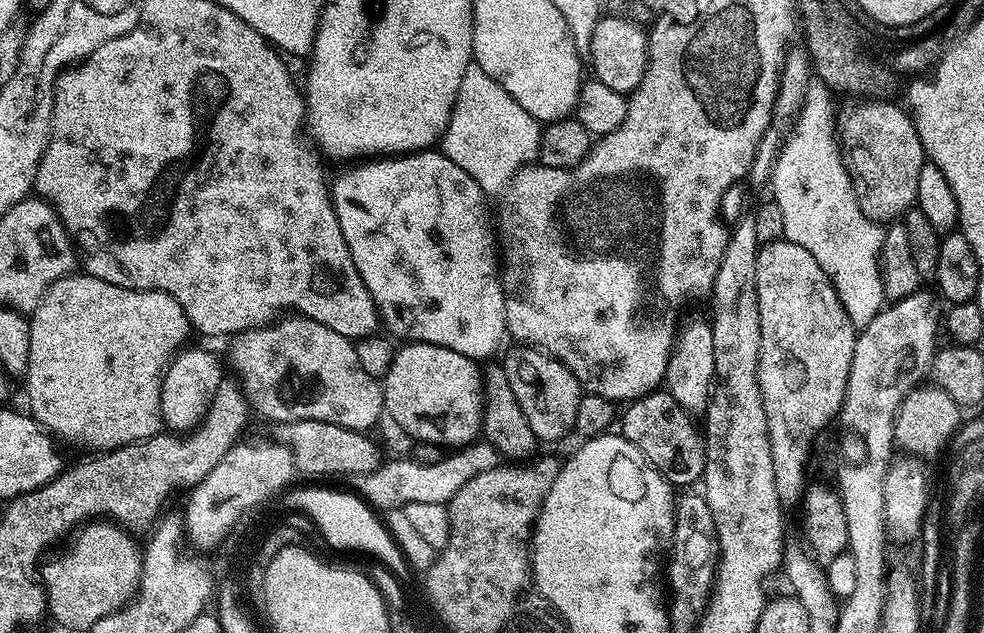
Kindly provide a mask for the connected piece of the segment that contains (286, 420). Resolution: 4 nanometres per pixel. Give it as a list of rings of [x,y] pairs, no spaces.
[[[292,314],[289,317],[289,320],[277,319],[263,326],[247,328],[231,337],[228,360],[236,371],[235,379],[244,393],[249,409],[255,415],[257,412],[268,420],[277,420],[280,424],[288,424],[287,426],[295,425],[297,420],[313,420],[353,428],[356,432],[370,430],[370,427],[373,429],[380,417],[385,415],[384,390],[377,377],[362,370],[355,343],[342,334],[334,334],[330,326],[322,326],[322,322],[314,322],[308,316]]]

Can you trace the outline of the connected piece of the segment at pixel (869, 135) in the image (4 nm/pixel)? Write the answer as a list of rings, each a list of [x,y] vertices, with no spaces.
[[[864,102],[848,117],[843,117],[838,139],[842,145],[844,163],[848,166],[848,176],[852,179],[852,189],[856,192],[858,206],[866,218],[877,222],[895,221],[903,217],[913,207],[918,194],[918,174],[926,163],[924,147],[918,138],[918,130],[914,126],[911,115],[896,102]]]

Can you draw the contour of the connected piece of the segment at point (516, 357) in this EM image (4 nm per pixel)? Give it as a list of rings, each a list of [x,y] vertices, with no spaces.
[[[512,346],[502,363],[506,378],[510,378],[510,390],[514,390],[514,398],[518,398],[518,406],[522,406],[522,414],[526,414],[526,422],[530,422],[530,430],[534,430],[537,441],[560,440],[573,431],[582,389],[578,378],[570,374],[565,364],[539,348],[527,346]]]

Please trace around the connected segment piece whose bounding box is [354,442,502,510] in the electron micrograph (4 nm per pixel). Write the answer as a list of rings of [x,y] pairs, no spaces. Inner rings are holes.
[[[474,442],[453,452],[456,452],[453,456],[445,455],[434,465],[420,465],[411,458],[385,459],[372,472],[362,472],[355,477],[355,491],[376,510],[404,509],[408,504],[416,502],[444,506],[454,498],[454,494],[458,494],[458,490],[462,490],[462,486],[466,486],[466,482],[470,482],[470,478],[486,470],[499,468],[502,464],[502,457],[496,447],[487,442]]]

